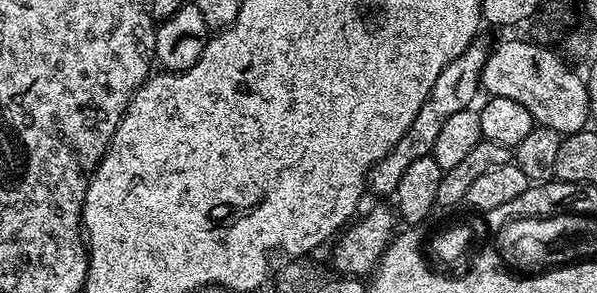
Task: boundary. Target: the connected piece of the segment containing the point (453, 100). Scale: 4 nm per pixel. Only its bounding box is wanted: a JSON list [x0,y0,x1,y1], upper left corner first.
[367,36,491,200]

